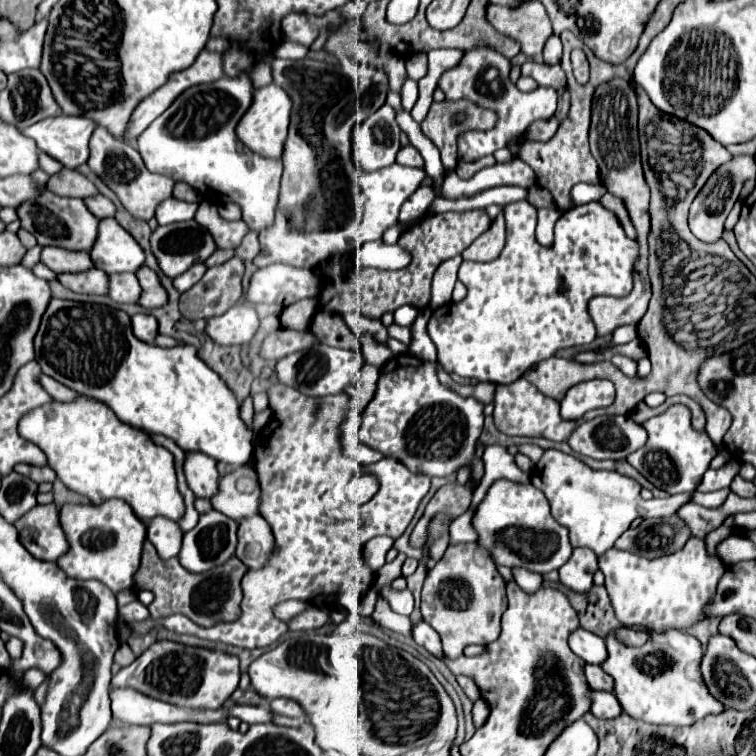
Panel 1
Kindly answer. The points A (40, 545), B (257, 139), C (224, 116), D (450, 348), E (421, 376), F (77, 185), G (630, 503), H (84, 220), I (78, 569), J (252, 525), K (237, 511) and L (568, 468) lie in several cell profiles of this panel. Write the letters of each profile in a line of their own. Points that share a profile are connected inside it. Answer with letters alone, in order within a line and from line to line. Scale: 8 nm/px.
A
B
C
D
E
F
G L
H
I
J
K

